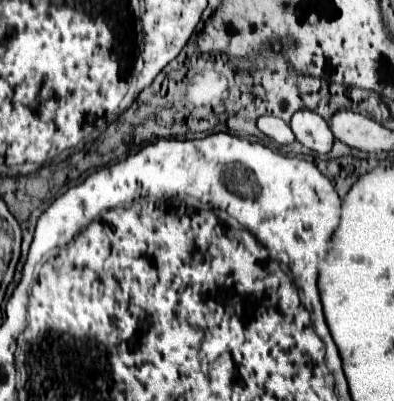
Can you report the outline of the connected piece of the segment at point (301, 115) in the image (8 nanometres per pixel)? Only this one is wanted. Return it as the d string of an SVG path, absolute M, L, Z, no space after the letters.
M301 109L293 115L291 129L299 143L303 143L305 147L309 147L317 153L329 153L333 147L335 137L329 129L329 123L321 115L317 115L309 109Z

